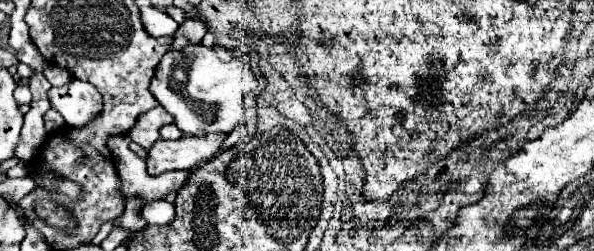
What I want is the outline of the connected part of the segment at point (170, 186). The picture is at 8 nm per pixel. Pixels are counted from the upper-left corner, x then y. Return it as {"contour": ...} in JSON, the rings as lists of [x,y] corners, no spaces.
{"contour":[[[111,135],[107,141],[107,147],[115,157],[119,177],[123,177],[123,193],[127,193],[127,197],[141,195],[143,203],[147,203],[151,199],[163,199],[185,185],[191,171],[163,173],[153,177],[147,173],[145,161],[129,149],[129,143],[131,139],[127,135]]]}

